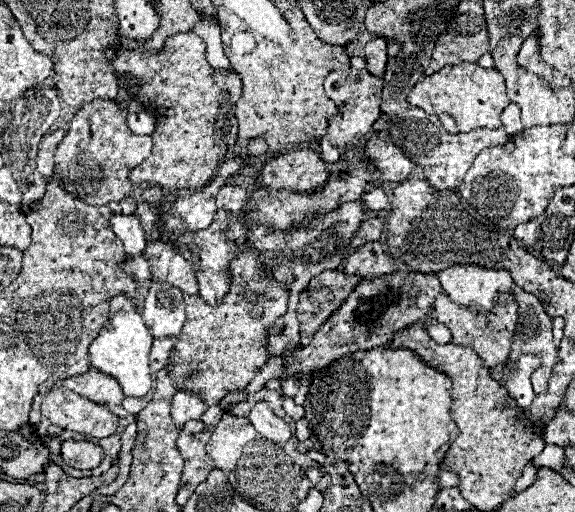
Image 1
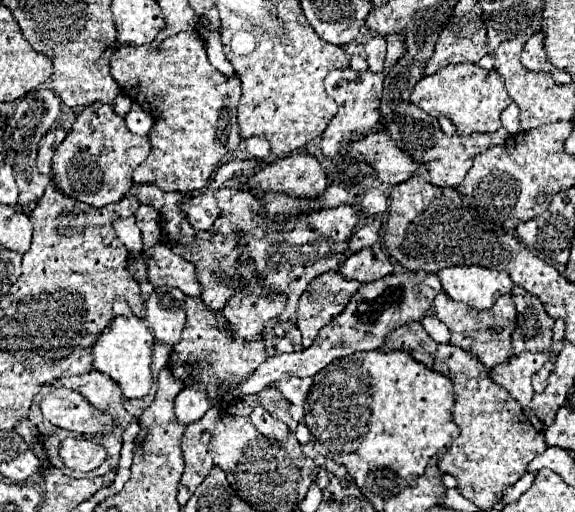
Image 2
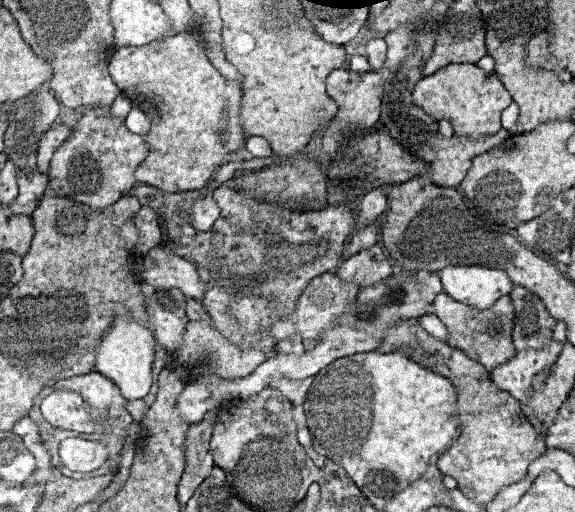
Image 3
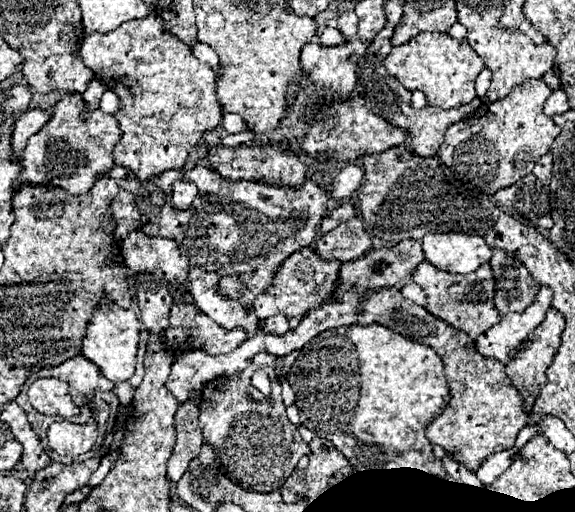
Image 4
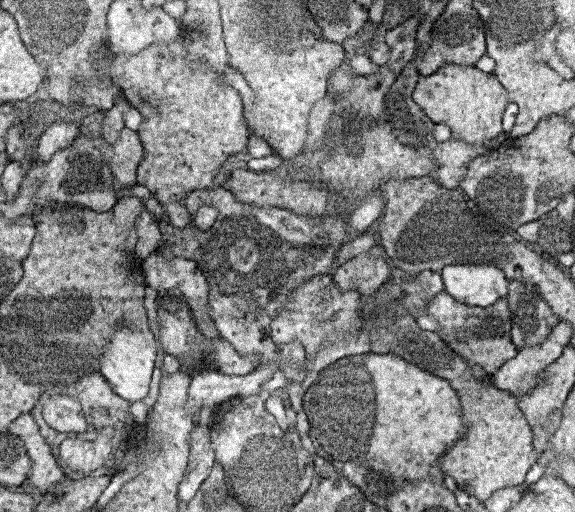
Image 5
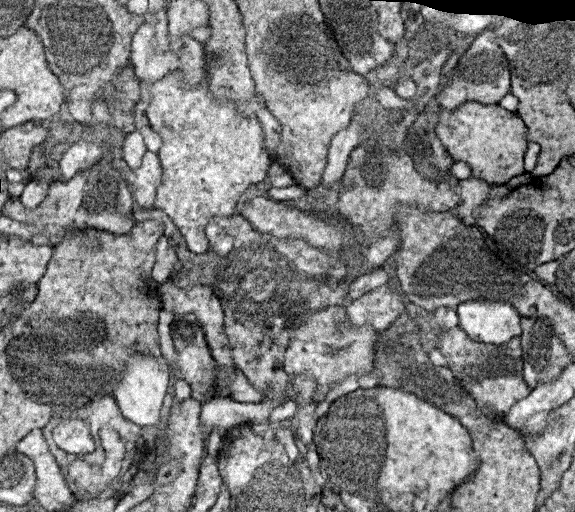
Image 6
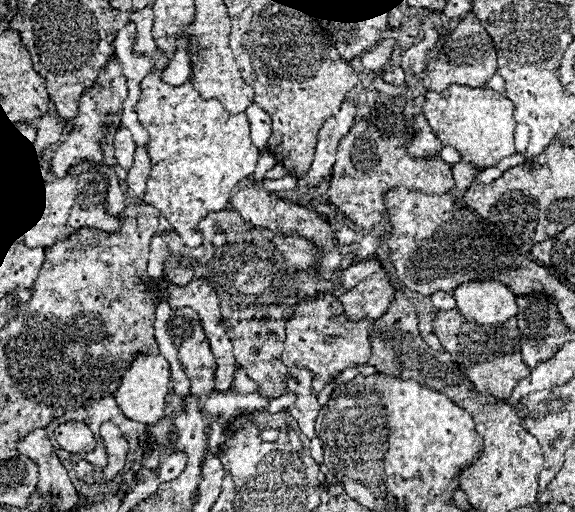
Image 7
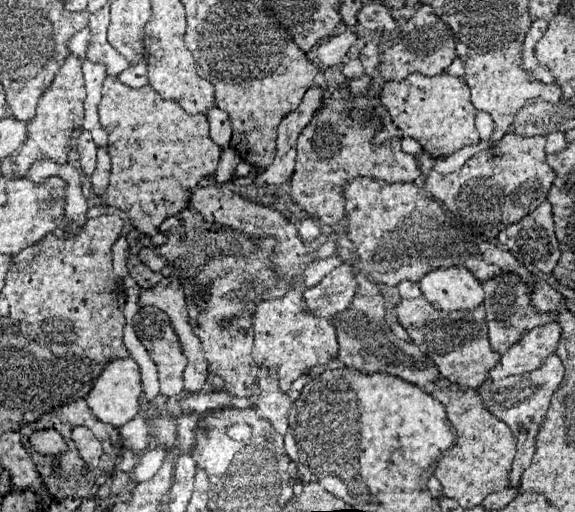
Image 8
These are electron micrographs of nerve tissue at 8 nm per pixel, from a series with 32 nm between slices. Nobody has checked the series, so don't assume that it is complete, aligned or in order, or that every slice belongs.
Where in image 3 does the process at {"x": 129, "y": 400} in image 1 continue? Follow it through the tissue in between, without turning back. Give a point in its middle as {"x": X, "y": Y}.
{"x": 137, "y": 409}

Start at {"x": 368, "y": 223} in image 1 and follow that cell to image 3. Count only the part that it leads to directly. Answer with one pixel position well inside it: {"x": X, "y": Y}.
{"x": 362, "y": 241}

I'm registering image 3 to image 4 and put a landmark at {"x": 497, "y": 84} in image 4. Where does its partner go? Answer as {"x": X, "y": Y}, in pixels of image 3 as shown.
{"x": 523, "y": 118}

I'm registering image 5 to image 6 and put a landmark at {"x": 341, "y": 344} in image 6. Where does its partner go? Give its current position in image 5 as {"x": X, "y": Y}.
{"x": 327, "y": 312}

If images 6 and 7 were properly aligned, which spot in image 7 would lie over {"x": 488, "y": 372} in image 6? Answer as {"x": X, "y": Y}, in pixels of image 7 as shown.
{"x": 486, "y": 354}

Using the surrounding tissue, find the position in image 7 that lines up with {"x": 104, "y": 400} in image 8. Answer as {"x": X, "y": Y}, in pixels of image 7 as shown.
{"x": 133, "y": 399}

